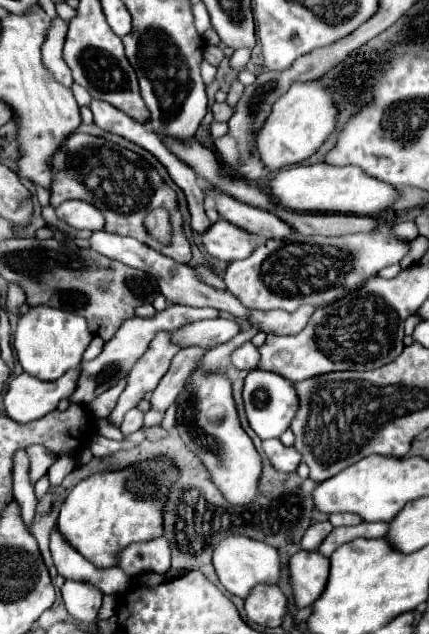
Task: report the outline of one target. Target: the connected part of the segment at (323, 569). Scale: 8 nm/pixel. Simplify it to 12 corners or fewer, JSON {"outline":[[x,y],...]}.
{"outline":[[320,552],[290,558],[296,606],[312,606],[326,588],[330,560]]}

